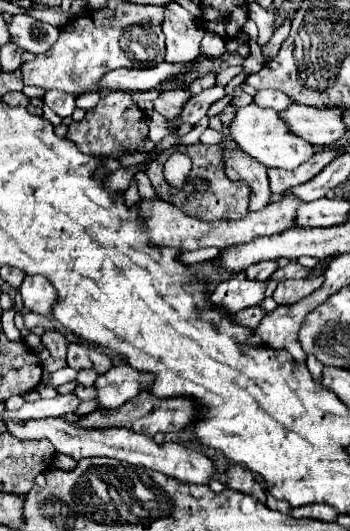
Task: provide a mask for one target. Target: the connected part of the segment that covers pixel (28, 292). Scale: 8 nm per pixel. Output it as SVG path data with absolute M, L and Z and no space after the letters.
M26 276L20 286L20 296L22 296L24 308L32 312L40 312L44 316L50 314L50 308L56 300L56 292L44 276Z

